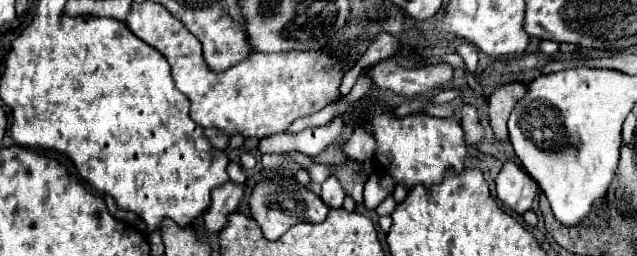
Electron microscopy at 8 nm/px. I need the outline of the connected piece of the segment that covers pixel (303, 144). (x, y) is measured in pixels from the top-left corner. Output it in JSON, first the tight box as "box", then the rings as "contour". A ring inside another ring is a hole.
{"box":[258,116,346,156],"contour":[[[346,116],[334,118],[330,124],[320,126],[320,128],[306,128],[298,134],[274,134],[268,138],[262,138],[258,150],[262,154],[274,152],[274,154],[286,154],[286,152],[302,152],[306,156],[318,156],[328,144],[332,144],[340,132],[346,128],[344,122]]]}

